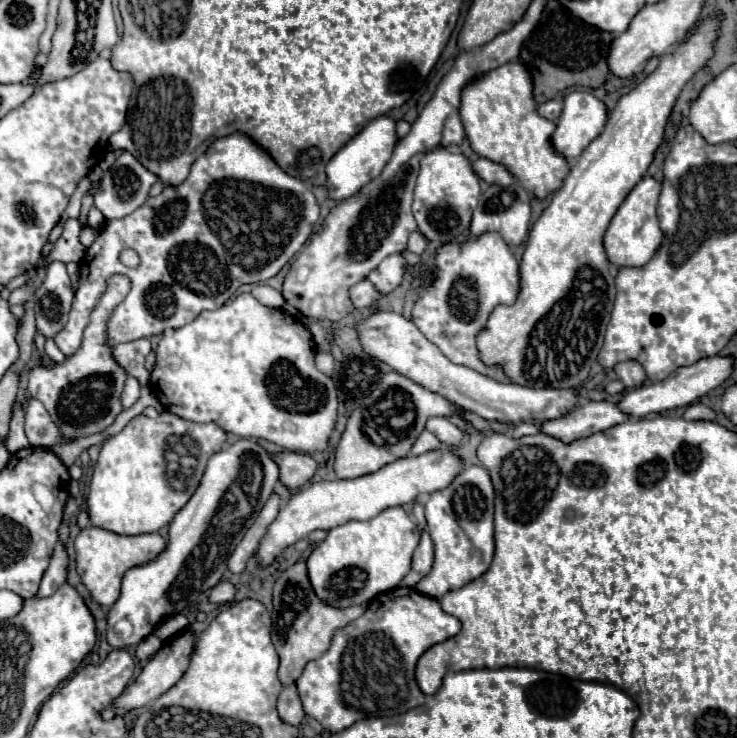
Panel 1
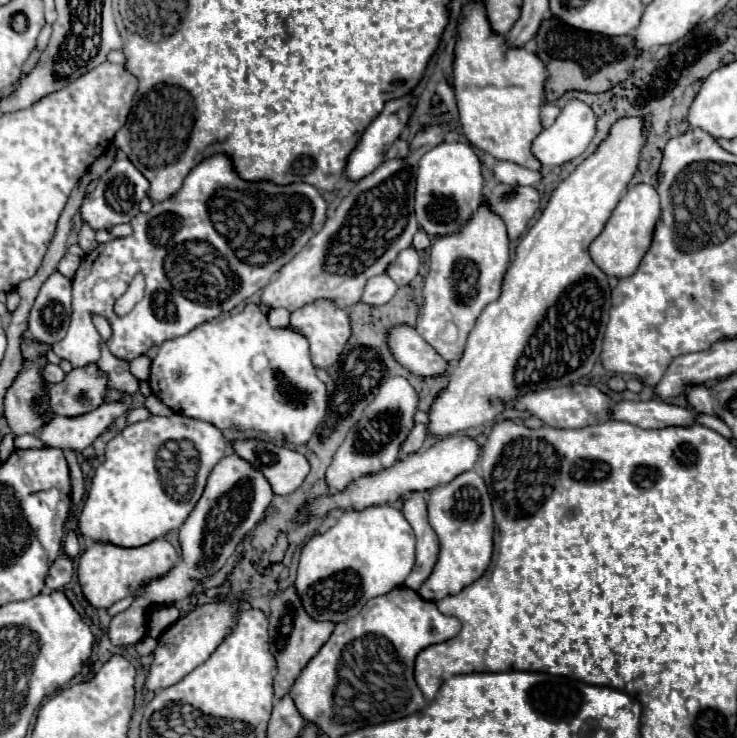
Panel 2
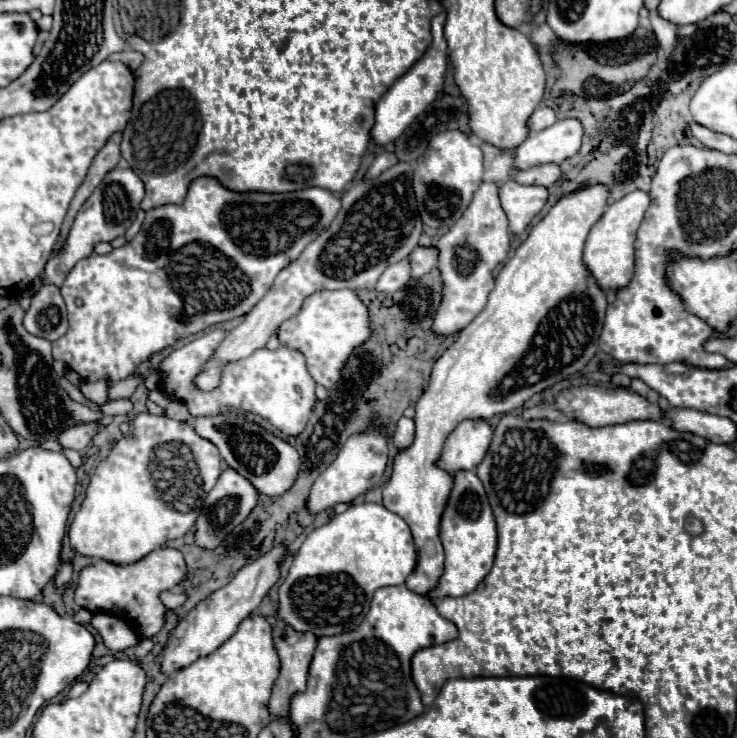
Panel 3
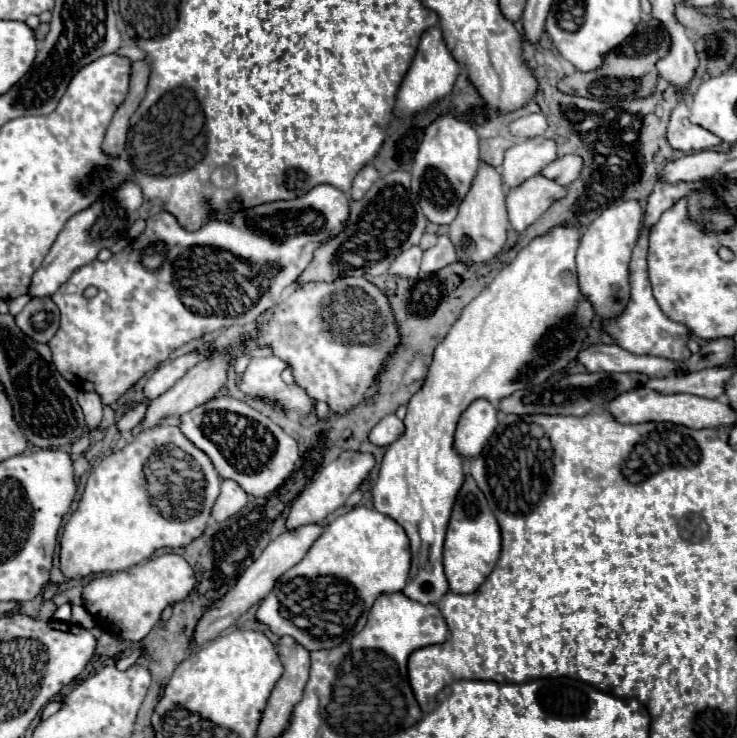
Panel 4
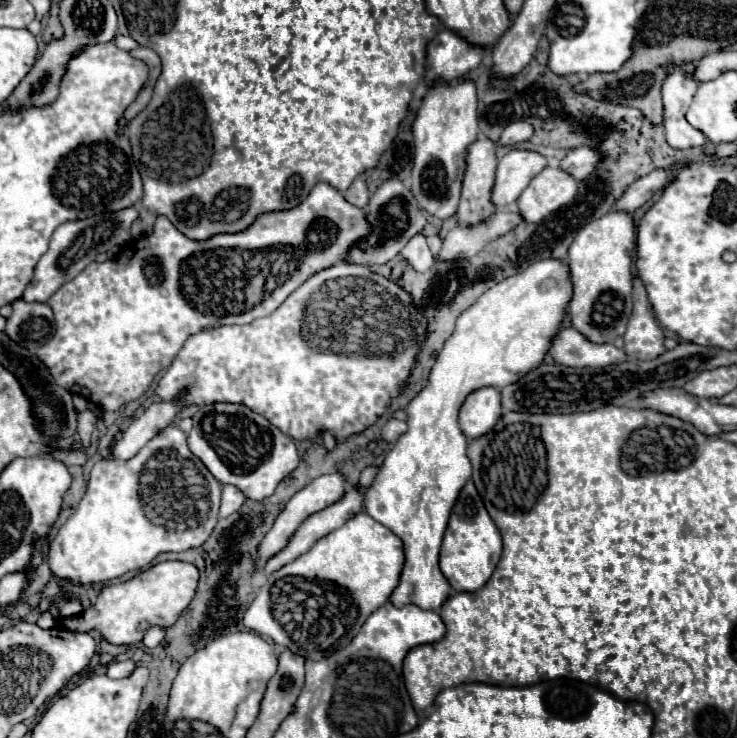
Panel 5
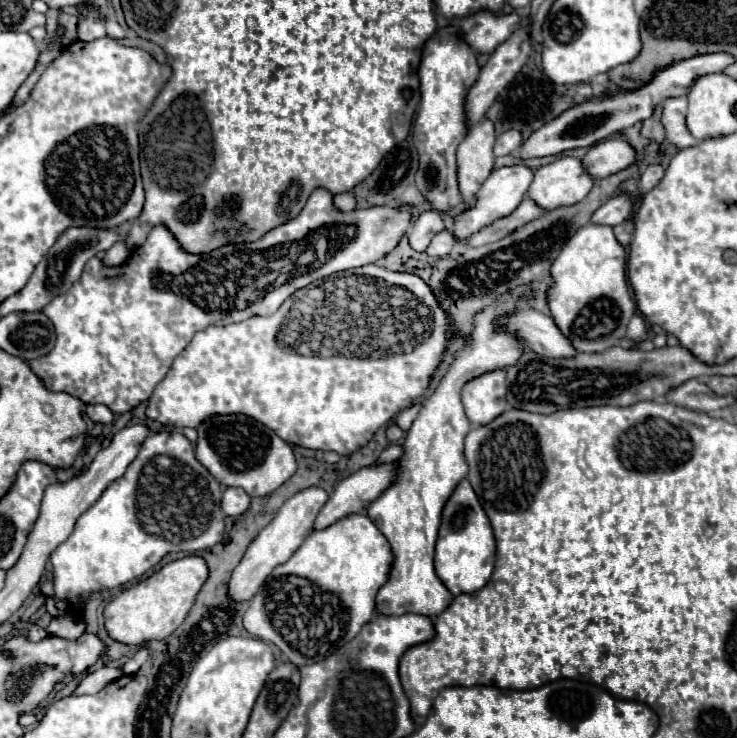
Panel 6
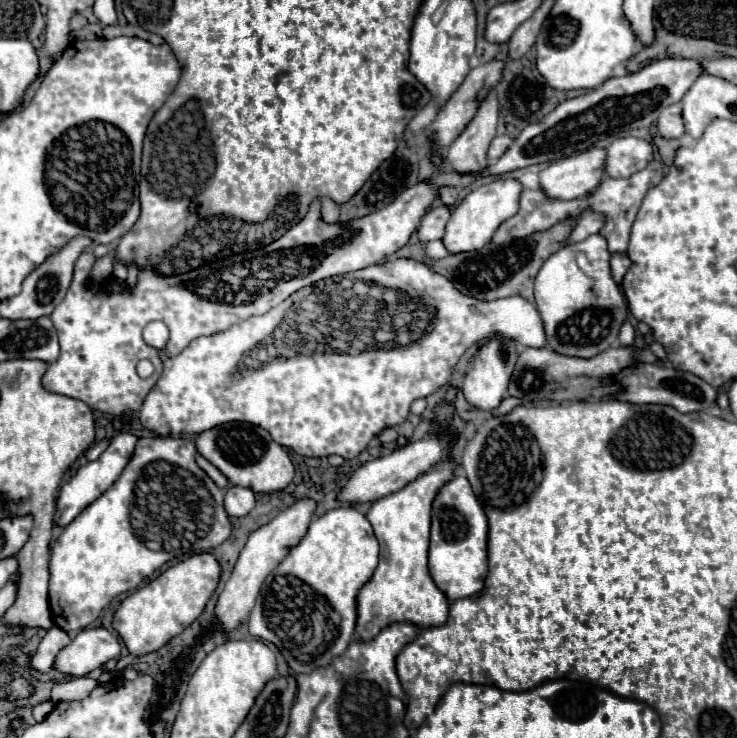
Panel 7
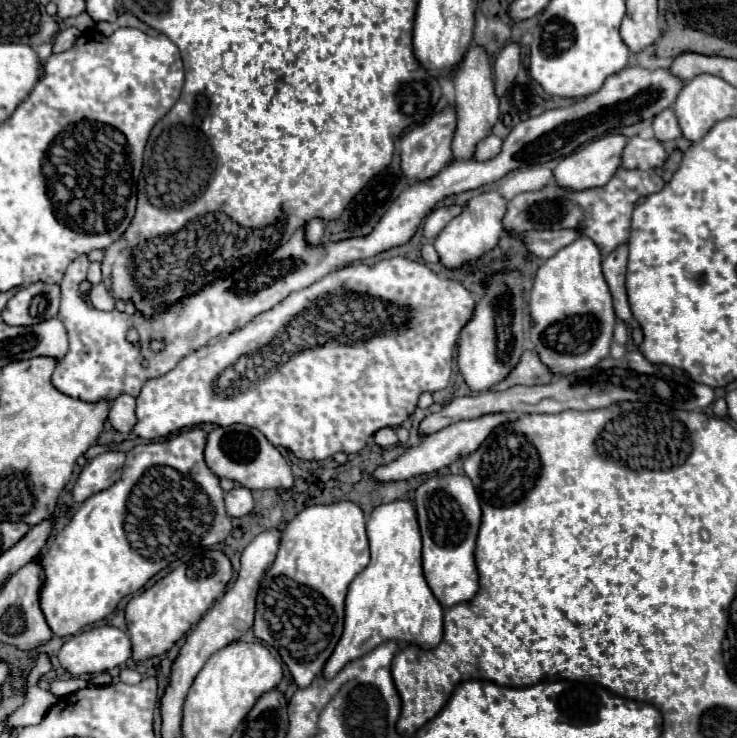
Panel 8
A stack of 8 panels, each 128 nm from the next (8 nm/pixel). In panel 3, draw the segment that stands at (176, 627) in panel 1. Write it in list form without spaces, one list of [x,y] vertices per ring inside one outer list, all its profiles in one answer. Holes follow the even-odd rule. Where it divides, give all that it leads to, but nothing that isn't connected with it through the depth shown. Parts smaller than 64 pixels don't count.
[[[156,548],[152,550],[150,554],[146,554],[144,558],[140,558],[138,562],[132,562],[132,564],[114,564],[114,562],[108,562],[108,560],[92,560],[90,566],[82,568],[80,576],[78,576],[78,588],[76,588],[76,602],[90,610],[90,612],[112,612],[112,614],[120,614],[120,616],[130,616],[136,624],[136,630],[140,634],[140,638],[152,638],[154,634],[160,632],[160,628],[164,626],[166,622],[166,612],[160,612],[160,598],[158,594],[162,590],[170,590],[172,586],[180,584],[182,580],[186,578],[186,564],[184,564],[184,558],[178,550],[174,548]]]

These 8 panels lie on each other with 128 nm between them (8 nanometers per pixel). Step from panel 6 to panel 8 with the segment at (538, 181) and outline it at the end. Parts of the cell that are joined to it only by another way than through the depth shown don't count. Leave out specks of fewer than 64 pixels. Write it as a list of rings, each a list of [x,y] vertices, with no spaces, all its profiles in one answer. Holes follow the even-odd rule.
[[[604,136],[560,160],[552,170],[554,180],[566,190],[604,186],[620,166],[620,148],[626,136]]]

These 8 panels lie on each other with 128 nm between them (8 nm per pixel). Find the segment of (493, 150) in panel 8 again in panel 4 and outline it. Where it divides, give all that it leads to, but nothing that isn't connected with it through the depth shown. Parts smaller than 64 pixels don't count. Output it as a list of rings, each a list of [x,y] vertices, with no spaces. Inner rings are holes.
[[[528,114],[522,118],[516,118],[514,122],[510,122],[510,132],[514,136],[522,136],[522,138],[532,138],[532,136],[542,136],[548,128],[548,120],[544,114]]]

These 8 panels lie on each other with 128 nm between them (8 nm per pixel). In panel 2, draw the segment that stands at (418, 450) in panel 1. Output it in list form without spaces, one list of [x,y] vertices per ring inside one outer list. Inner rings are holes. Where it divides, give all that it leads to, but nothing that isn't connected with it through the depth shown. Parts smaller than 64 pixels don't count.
[[[416,424],[416,426],[412,428],[412,432],[408,434],[408,440],[402,444],[402,450],[408,452],[408,454],[418,452],[418,450],[422,448],[426,436],[428,436],[428,428],[426,428],[424,424]]]

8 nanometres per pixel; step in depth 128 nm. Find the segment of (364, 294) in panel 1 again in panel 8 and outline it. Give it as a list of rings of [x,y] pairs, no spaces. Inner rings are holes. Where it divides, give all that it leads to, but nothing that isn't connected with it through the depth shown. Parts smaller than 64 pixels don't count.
[[[438,206],[438,208],[434,208],[428,214],[428,218],[424,220],[424,236],[428,240],[434,240],[442,232],[442,228],[458,214],[460,214],[460,206]]]

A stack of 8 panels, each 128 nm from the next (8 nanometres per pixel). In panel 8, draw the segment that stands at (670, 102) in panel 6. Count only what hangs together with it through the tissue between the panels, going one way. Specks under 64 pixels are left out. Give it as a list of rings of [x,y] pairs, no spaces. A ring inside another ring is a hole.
[[[666,108],[664,112],[660,112],[654,120],[652,120],[652,128],[656,134],[656,140],[666,142],[666,140],[676,140],[682,136],[678,120],[674,116],[674,112],[670,108]]]

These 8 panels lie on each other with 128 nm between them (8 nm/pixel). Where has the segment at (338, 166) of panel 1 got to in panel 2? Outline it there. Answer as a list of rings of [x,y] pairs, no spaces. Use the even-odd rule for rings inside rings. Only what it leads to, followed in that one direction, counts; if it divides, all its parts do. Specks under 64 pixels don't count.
[[[404,96],[400,100],[390,100],[384,106],[384,112],[380,112],[380,116],[376,116],[376,120],[372,120],[372,124],[364,130],[360,142],[356,144],[356,148],[348,154],[346,158],[346,166],[344,166],[344,178],[352,180],[352,182],[360,182],[362,178],[366,178],[370,172],[374,172],[382,162],[384,162],[384,154],[388,152],[388,148],[392,146],[392,142],[400,136],[402,128],[406,126],[412,106],[410,106],[410,96]]]

